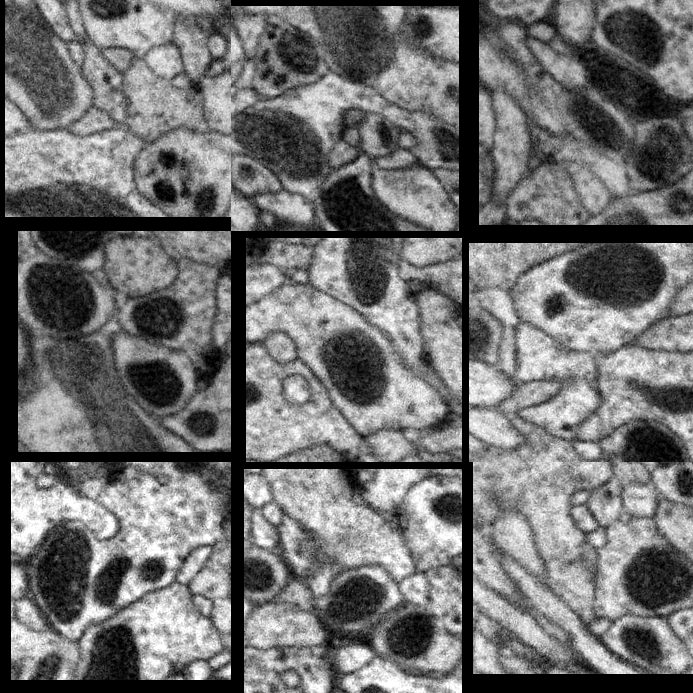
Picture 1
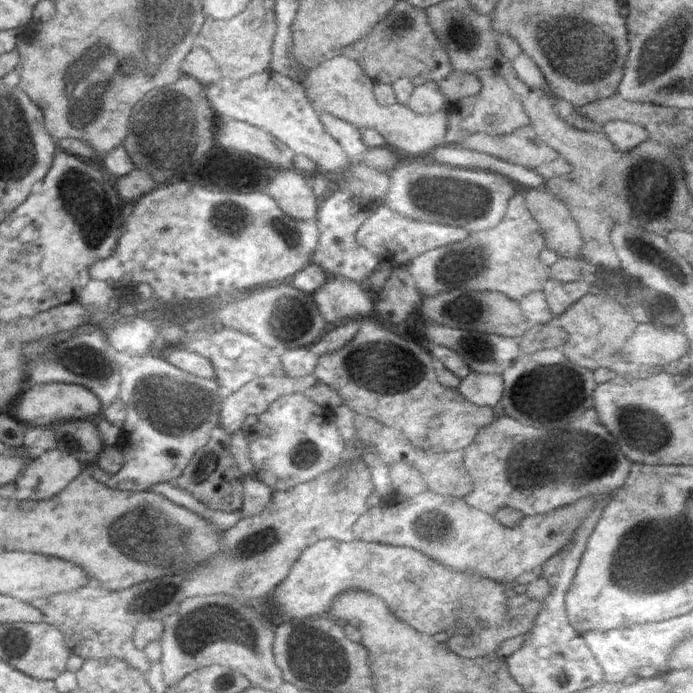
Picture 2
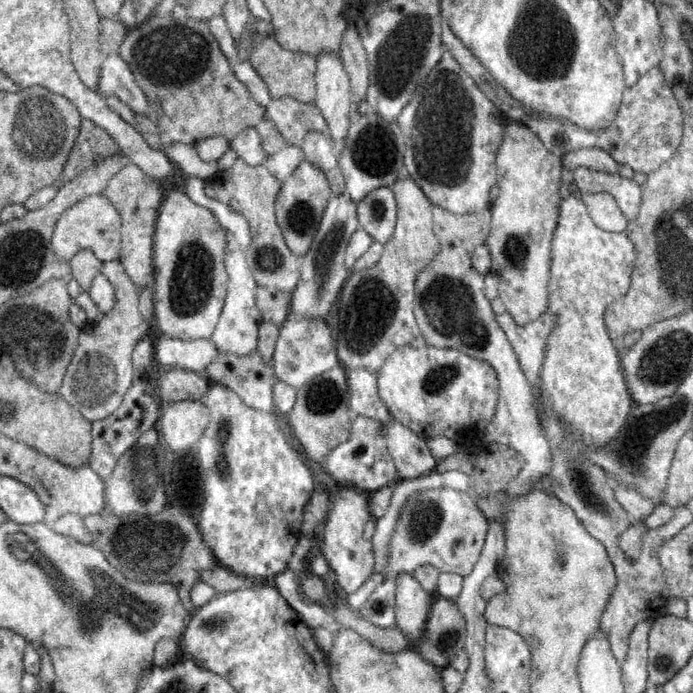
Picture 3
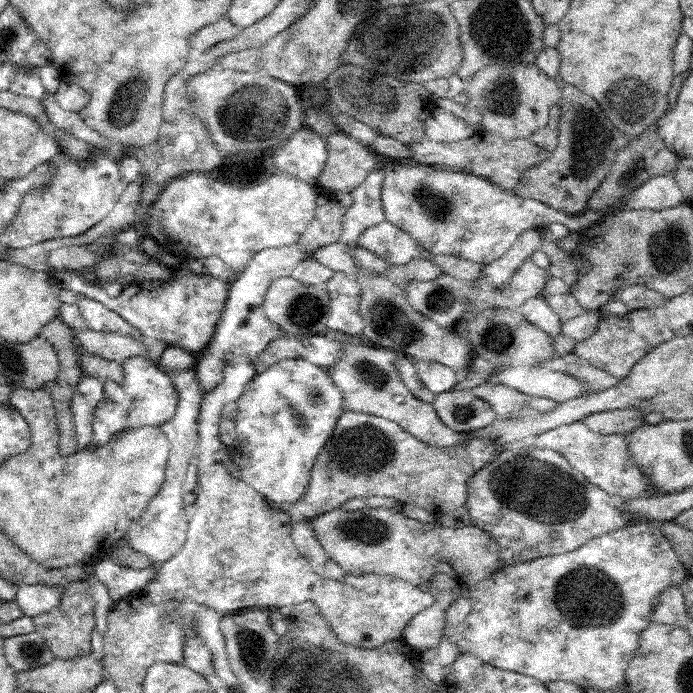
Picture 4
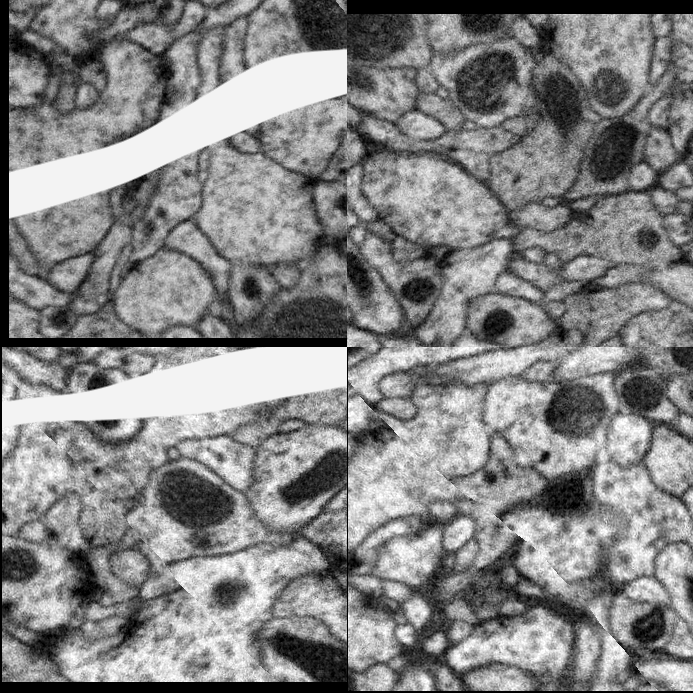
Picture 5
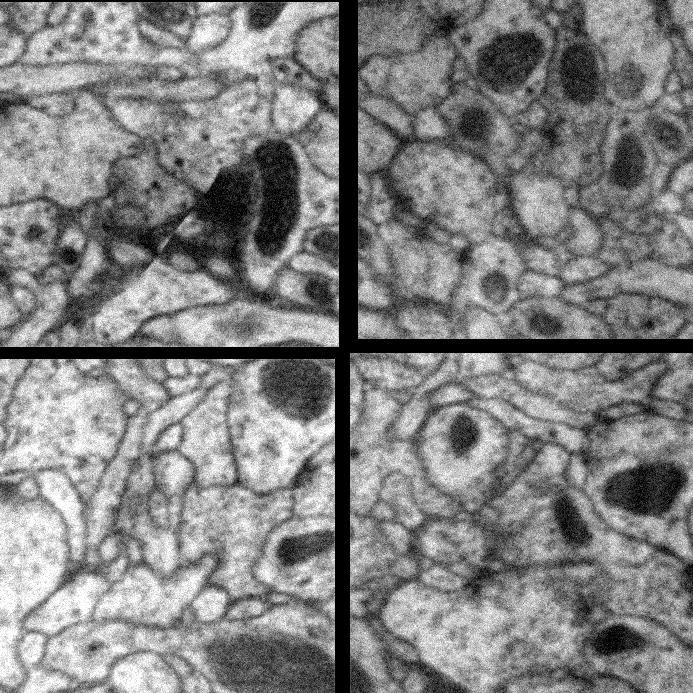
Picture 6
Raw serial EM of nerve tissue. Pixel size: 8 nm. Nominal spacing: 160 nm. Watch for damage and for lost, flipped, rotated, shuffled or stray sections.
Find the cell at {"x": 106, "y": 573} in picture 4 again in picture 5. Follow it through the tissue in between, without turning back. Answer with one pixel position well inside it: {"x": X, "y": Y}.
{"x": 186, "y": 237}

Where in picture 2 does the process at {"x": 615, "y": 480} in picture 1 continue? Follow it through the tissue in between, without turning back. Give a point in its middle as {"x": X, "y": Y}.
{"x": 559, "y": 296}

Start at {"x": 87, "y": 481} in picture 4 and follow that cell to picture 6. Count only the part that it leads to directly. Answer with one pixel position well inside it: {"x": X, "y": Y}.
{"x": 22, "y": 547}

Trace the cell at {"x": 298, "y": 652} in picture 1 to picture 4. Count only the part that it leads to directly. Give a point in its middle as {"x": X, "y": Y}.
{"x": 244, "y": 332}

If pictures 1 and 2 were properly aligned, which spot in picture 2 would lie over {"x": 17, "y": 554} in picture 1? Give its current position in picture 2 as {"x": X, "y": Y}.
{"x": 141, "y": 200}

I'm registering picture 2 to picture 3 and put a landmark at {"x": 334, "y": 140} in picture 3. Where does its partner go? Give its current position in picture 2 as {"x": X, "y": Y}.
{"x": 554, "y": 349}

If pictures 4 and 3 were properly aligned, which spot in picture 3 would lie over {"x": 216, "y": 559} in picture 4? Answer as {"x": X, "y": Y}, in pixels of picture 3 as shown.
{"x": 583, "y": 427}

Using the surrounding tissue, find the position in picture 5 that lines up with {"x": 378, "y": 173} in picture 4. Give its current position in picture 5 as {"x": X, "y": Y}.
{"x": 364, "y": 162}

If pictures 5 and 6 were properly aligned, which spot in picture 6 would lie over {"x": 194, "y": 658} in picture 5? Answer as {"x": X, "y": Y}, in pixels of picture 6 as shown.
{"x": 534, "y": 634}

